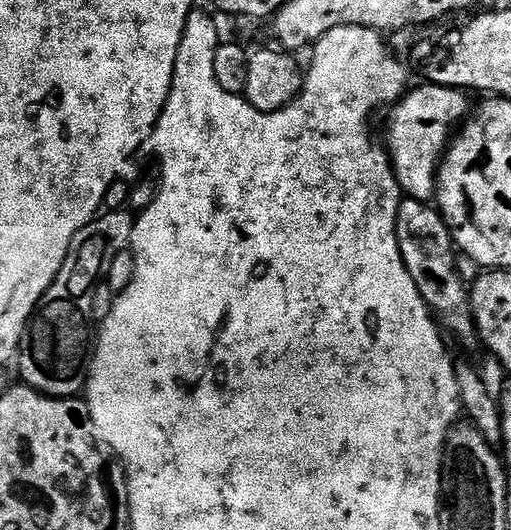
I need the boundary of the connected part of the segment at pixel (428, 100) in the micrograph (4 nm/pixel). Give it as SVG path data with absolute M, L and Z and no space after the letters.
M431 82L424 86L414 86L388 112L387 150L404 194L420 203L432 204L437 198L437 173L441 169L441 160L450 149L455 132L470 118L471 107L469 111L470 96L458 87Z

